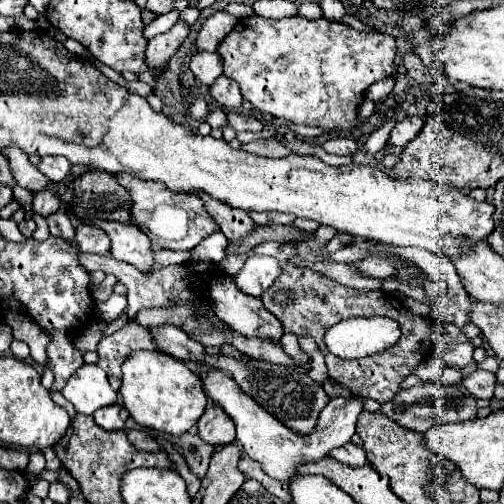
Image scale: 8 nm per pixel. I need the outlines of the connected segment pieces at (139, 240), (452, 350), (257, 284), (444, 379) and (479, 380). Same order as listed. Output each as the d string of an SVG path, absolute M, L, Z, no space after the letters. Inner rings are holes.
M94 221L102 231L108 233L112 247L110 255L118 261L130 263L140 271L148 271L154 265L154 257L150 251L150 237L134 225L116 223L116 221Z
M464 341L464 343L458 343L458 345L448 345L442 359L450 365L456 365L458 369L464 369L474 361L472 353L474 353L474 345L470 341Z
M250 255L242 267L242 271L236 275L236 285L244 289L244 293L260 297L280 275L280 263L274 257L262 257L262 255Z
M446 367L446 369L442 371L442 375L440 375L436 381L432 381L432 383L454 385L454 383L460 383L460 381L462 381L462 373L460 373L460 371L456 371L456 369L450 369L450 367Z
M476 369L474 373L470 373L470 381L462 383L476 399L486 399L492 401L494 399L494 389L496 389L496 377L490 371L482 371Z

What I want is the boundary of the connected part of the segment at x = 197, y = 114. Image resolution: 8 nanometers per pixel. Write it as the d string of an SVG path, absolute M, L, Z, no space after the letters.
M194 99L194 101L190 103L188 111L190 111L192 119L202 119L202 117L208 115L208 103L206 103L204 99Z

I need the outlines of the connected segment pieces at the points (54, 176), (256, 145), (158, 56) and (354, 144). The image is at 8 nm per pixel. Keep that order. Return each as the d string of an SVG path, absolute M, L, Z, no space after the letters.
M42 157L38 169L54 183L60 183L72 175L72 165L66 157Z
M258 139L258 141L242 145L242 149L250 151L250 153L264 155L264 157L290 157L290 155L294 155L294 151L290 147L286 147L284 143L280 143L278 139Z
M178 21L170 31L156 35L154 39L148 41L146 47L146 67L152 75L156 75L176 53L176 49L182 45L182 41L188 37L188 25Z
M330 137L328 141L324 141L322 147L324 151L334 155L354 155L356 151L362 149L362 145L352 137Z

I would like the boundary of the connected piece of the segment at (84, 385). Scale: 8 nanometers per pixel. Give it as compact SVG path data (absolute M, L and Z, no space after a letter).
M82 365L68 379L62 395L78 413L84 415L92 415L100 407L108 407L118 401L118 393L110 387L106 373L98 365Z

